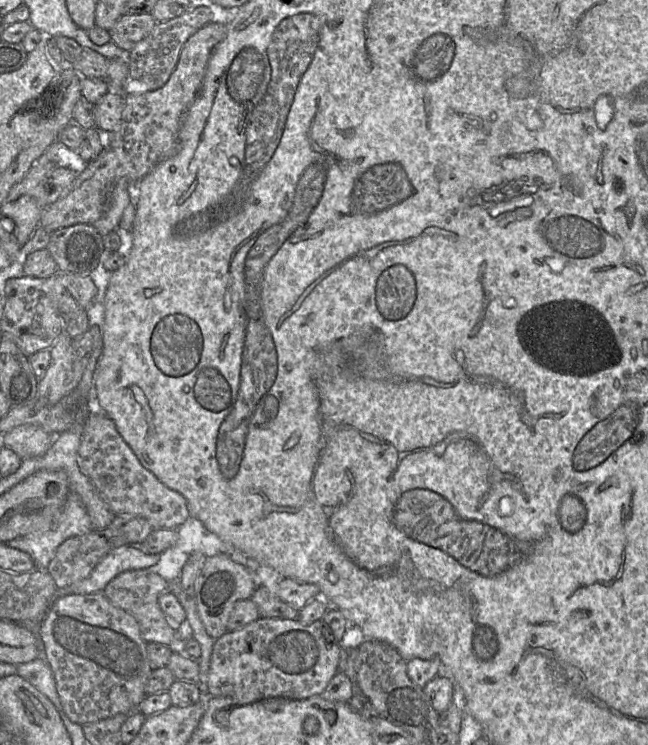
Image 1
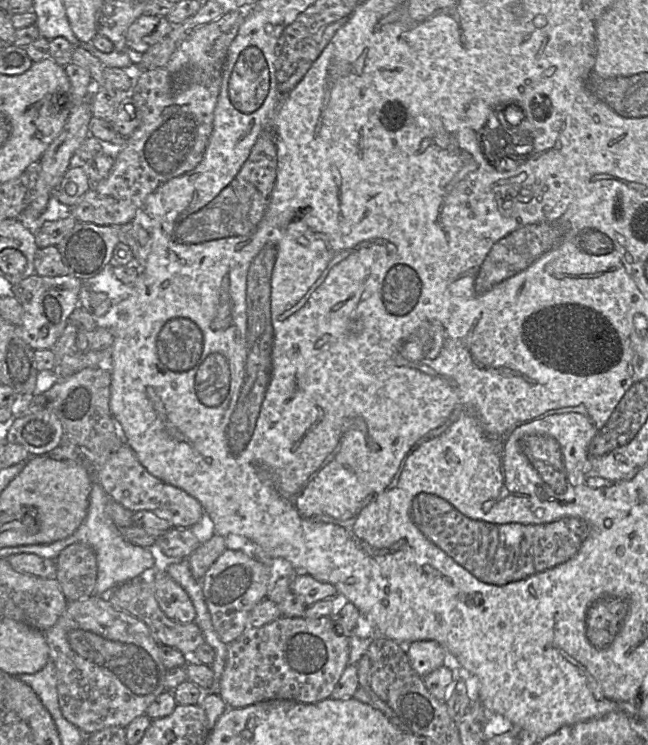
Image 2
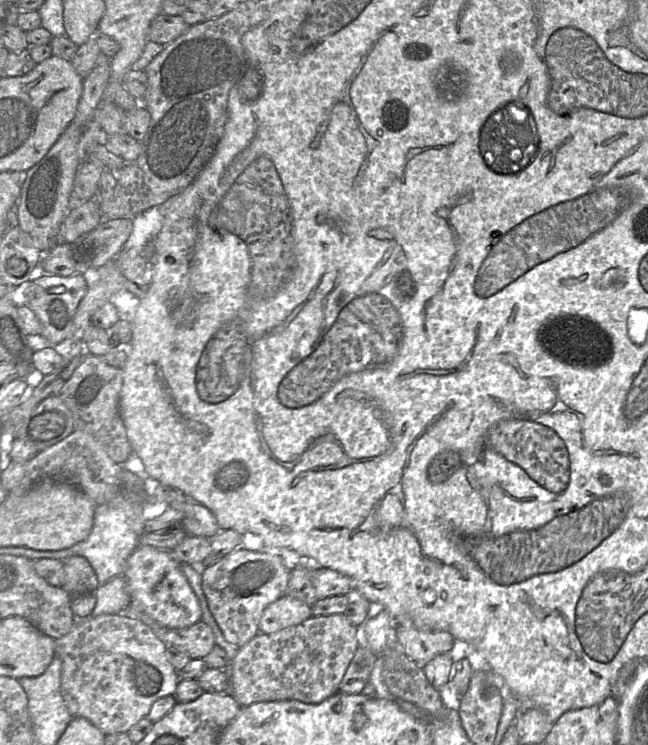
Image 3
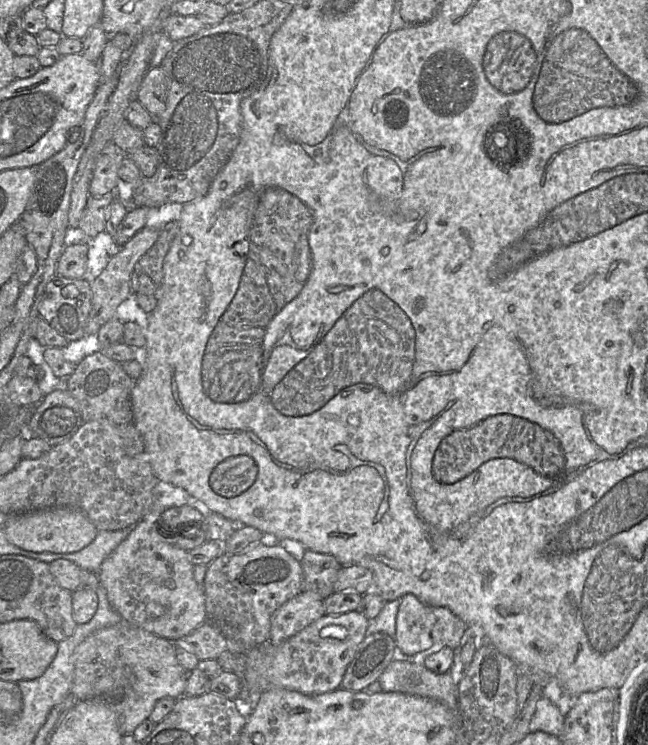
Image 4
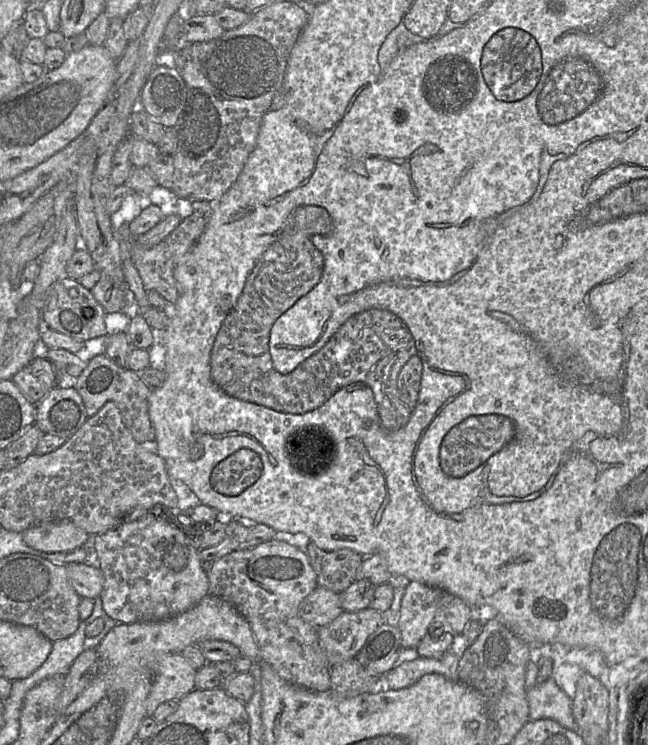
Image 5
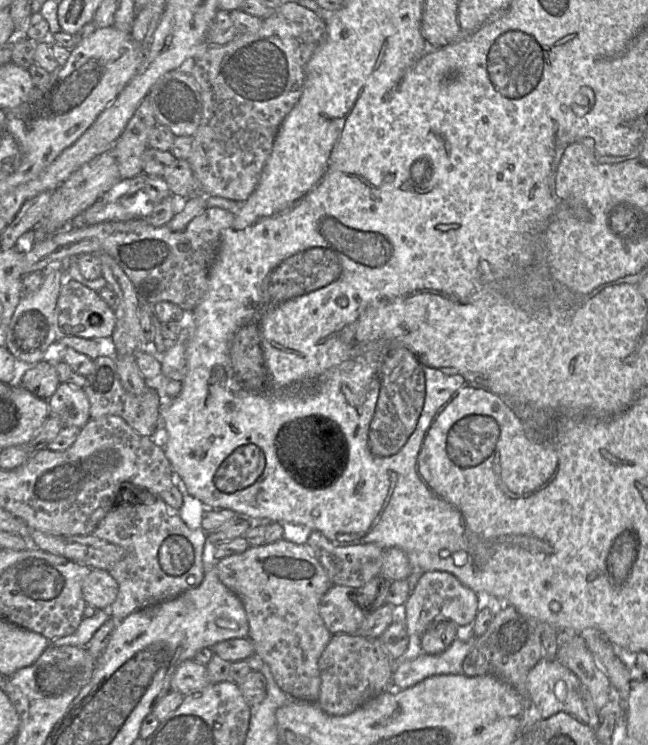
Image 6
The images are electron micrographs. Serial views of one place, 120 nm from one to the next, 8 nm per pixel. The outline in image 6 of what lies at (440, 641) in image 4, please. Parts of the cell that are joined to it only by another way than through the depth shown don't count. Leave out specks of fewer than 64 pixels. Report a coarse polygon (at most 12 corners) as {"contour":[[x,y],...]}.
{"contour":[[426,571],[404,604],[409,636],[472,623],[477,594]]}

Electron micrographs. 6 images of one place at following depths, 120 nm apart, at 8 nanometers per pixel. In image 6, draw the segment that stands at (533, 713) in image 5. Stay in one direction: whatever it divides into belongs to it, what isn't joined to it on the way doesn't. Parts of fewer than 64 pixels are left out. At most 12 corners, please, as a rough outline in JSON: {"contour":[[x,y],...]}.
{"contour":[[556,659],[529,671],[541,719],[565,712],[586,725],[581,681]]}

